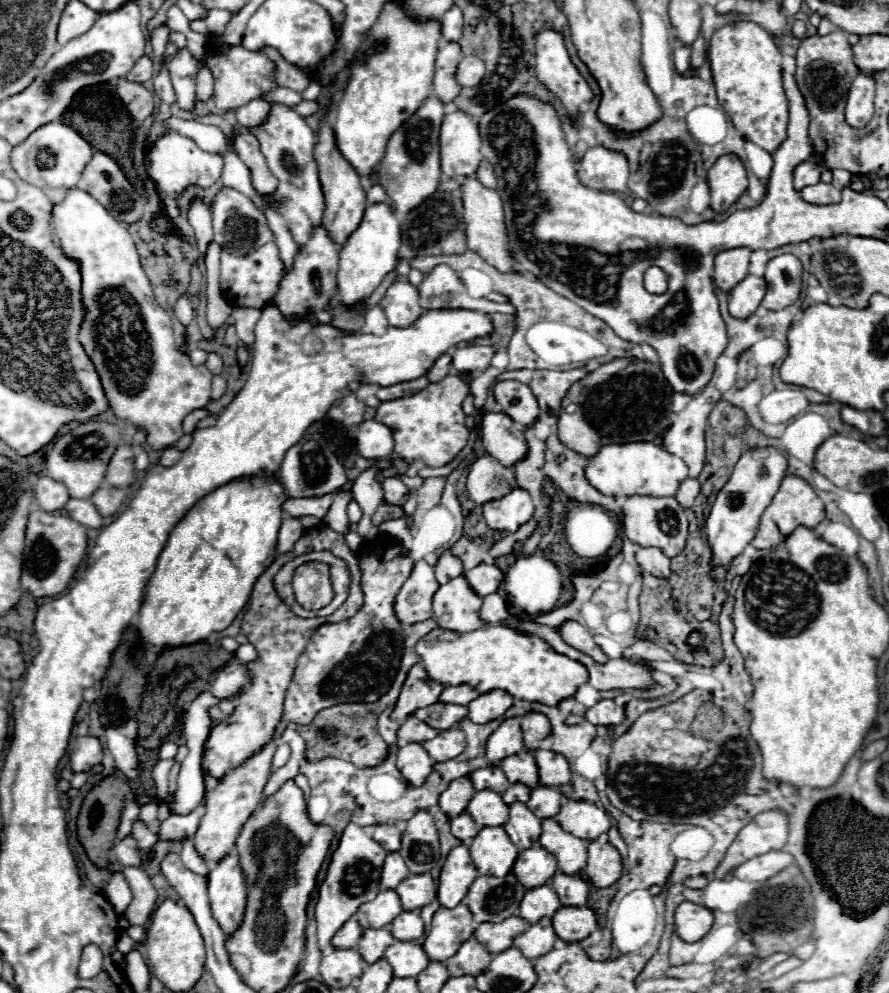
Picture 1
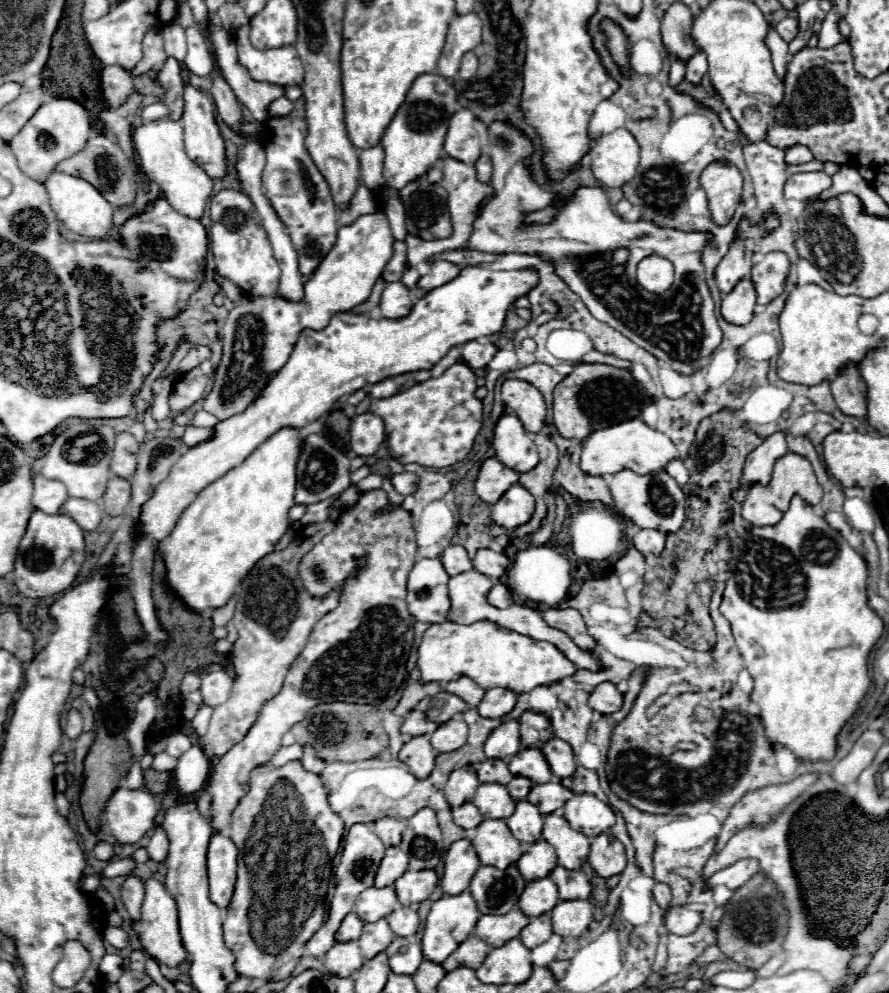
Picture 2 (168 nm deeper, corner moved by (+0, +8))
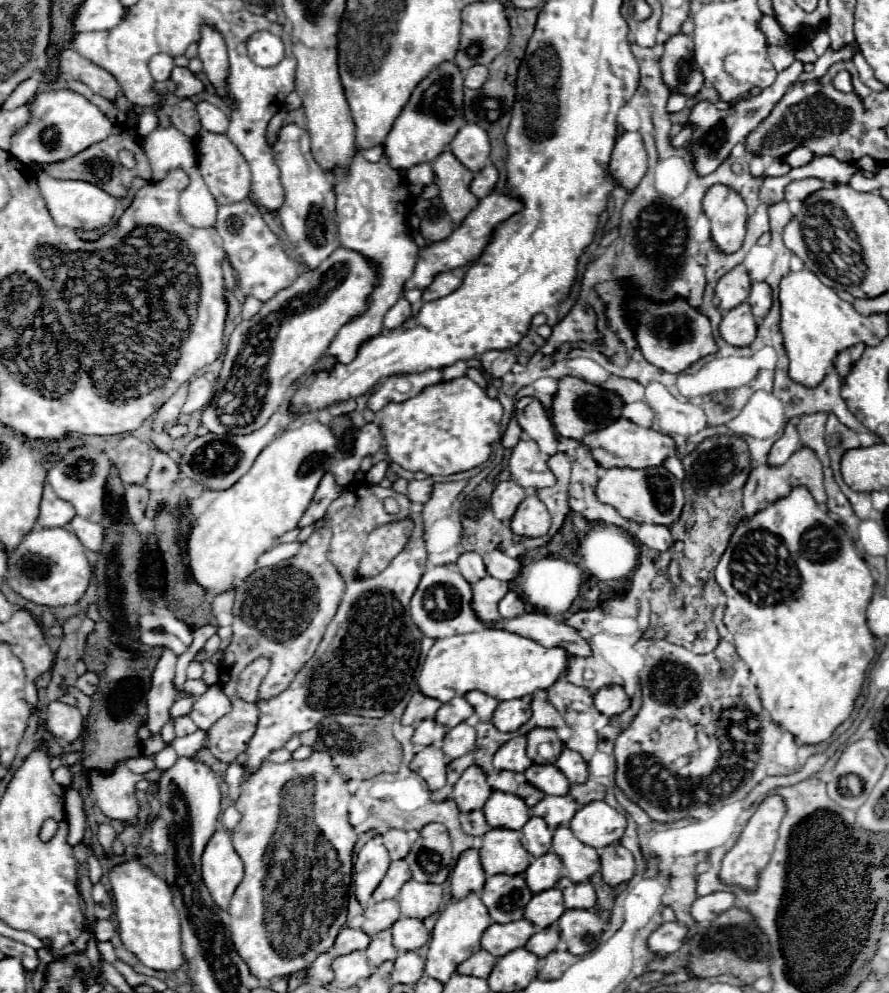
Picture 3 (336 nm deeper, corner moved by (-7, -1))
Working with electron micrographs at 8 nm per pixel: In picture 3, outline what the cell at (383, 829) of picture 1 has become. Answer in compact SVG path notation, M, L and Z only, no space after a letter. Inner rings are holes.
M389 830L387 834L383 834L383 844L385 848L389 850L389 856L391 860L401 860L409 854L411 850L411 842L409 842L409 836L407 832L403 830Z

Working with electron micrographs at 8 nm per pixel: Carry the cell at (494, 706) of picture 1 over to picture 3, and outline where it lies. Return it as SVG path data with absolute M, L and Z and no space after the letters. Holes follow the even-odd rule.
M531 698L505 700L497 706L493 714L493 724L503 732L519 730L531 718Z

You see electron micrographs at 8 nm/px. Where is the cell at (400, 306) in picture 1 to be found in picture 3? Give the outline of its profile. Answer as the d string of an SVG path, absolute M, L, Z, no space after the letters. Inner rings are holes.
M401 296L399 300L397 300L397 304L385 314L385 318L383 318L383 326L387 328L387 330L393 330L393 328L399 328L405 320L409 320L411 318L411 304Z

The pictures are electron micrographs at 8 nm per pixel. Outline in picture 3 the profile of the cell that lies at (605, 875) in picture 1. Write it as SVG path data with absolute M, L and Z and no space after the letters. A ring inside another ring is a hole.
M611 844L601 850L601 874L609 886L617 886L627 882L635 874L633 854L621 844Z

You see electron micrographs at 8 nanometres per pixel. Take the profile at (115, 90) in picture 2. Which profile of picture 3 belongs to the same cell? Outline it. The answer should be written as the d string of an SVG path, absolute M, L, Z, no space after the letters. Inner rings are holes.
M63 48L59 52L59 70L69 74L71 78L87 84L95 94L107 98L107 100L115 100L119 96L119 84L115 82L115 78L111 78L111 74L107 74L107 70L95 66L93 62L85 60L83 56L79 56L73 48Z

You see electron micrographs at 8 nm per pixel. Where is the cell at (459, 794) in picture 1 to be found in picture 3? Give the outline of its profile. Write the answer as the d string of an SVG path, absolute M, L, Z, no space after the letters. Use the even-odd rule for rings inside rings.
M469 766L453 786L453 800L457 802L461 812L481 810L491 792L493 790L487 784L485 772L479 766Z

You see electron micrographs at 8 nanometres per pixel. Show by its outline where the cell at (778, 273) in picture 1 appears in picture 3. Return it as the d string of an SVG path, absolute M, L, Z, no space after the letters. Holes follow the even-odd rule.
M765 282L753 284L747 304L751 306L751 312L755 318L763 318L771 308L771 288Z

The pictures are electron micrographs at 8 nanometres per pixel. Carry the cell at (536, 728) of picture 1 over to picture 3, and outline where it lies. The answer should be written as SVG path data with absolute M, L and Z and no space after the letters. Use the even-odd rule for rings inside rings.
M533 728L527 734L527 756L535 764L555 764L563 750L563 742L551 728Z

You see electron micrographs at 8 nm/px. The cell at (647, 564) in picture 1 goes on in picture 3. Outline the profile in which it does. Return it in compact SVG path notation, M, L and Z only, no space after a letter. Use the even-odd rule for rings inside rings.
M641 524L635 538L641 544L645 544L645 546L649 546L653 550L661 550L661 552L667 550L673 544L669 528L663 526L663 524Z

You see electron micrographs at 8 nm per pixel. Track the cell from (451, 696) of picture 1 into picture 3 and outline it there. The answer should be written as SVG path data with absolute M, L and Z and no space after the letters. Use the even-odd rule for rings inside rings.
M467 692L465 698L475 708L475 714L479 716L481 722L489 722L493 712L495 712L495 708L499 706L497 698L489 696L489 694L483 694L483 692Z

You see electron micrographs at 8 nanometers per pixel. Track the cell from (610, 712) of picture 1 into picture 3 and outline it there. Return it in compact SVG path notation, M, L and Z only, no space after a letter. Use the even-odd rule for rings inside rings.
M603 686L595 694L595 708L605 716L617 716L629 708L629 698L623 686Z

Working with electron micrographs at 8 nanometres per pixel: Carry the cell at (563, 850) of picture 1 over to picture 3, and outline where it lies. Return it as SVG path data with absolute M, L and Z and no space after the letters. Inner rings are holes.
M567 826L555 830L551 850L563 860L565 874L573 882L587 882L595 872L599 872L597 850L577 840Z

